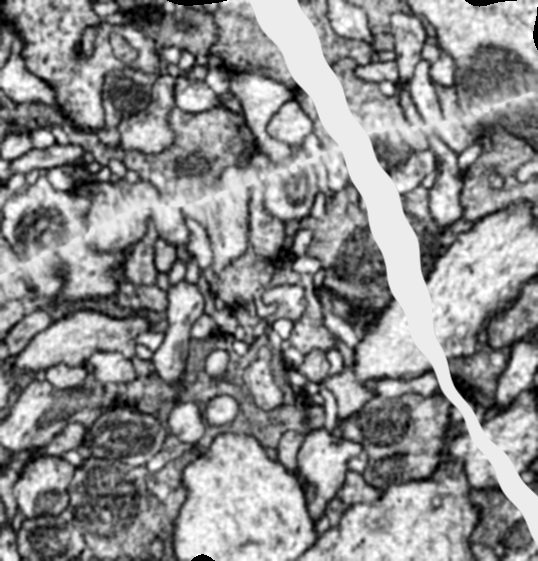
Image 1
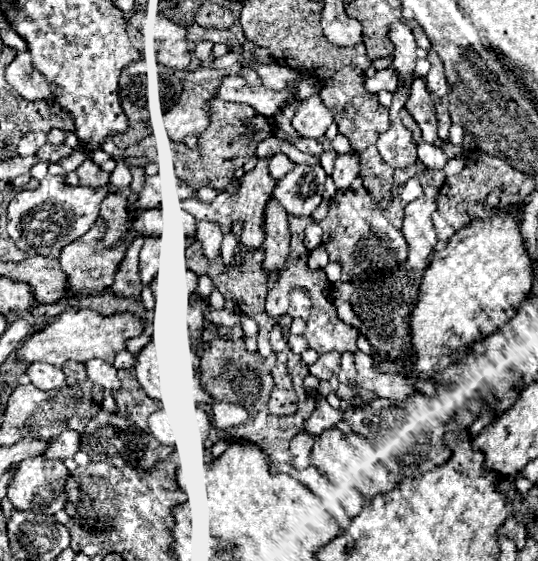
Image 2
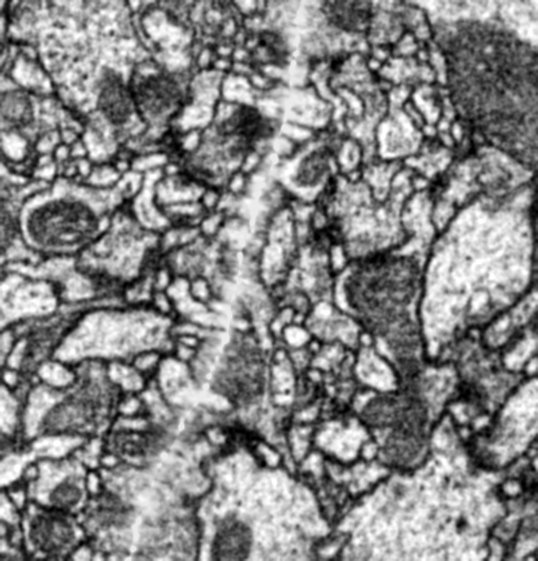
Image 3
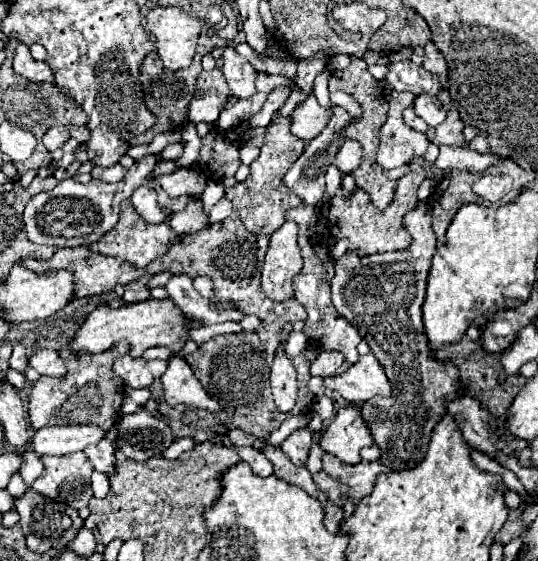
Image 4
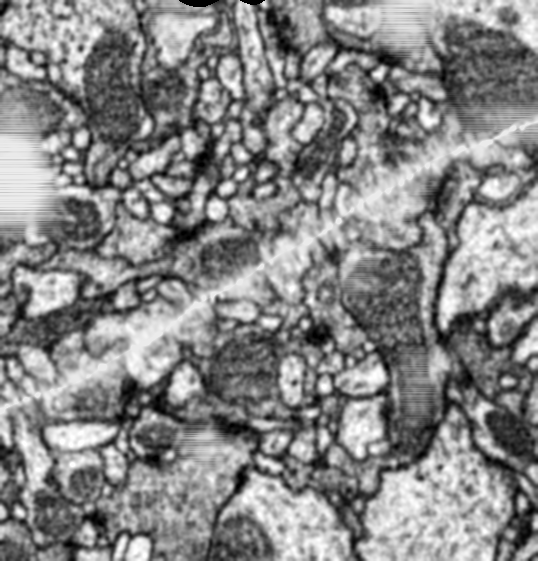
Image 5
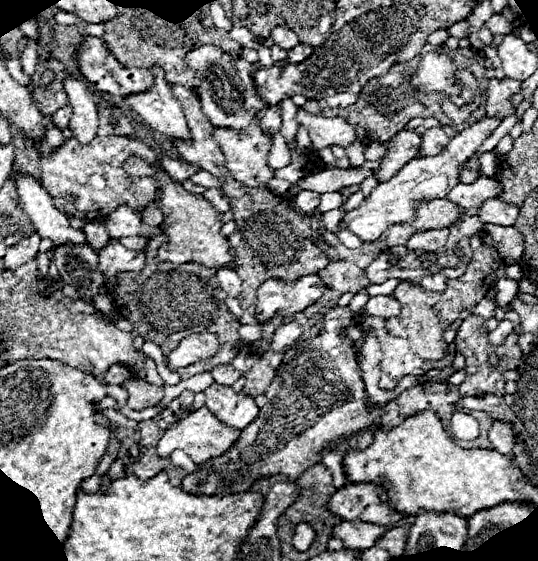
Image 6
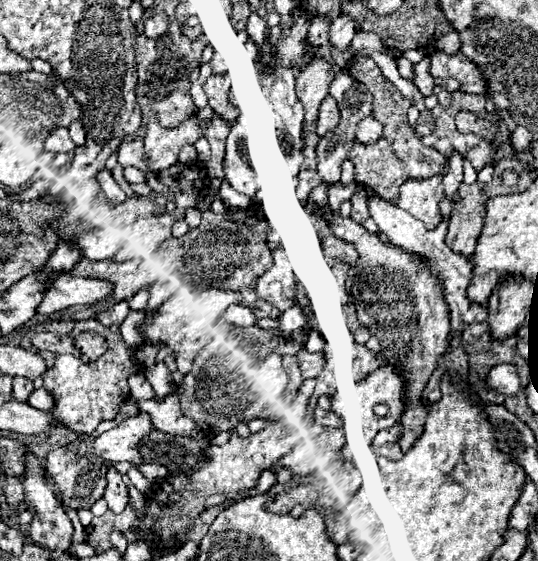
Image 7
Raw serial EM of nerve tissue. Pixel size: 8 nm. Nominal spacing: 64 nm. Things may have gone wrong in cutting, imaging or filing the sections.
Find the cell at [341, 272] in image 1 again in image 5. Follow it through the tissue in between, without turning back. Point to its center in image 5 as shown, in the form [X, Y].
[391, 226]

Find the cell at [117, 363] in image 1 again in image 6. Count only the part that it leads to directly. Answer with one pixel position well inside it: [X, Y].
[124, 223]

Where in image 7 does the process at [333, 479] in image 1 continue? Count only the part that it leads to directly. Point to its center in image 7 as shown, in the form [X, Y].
[385, 387]

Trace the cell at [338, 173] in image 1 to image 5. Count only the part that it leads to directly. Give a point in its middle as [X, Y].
[348, 151]

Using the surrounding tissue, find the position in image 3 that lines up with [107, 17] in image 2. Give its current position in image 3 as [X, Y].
[113, 17]

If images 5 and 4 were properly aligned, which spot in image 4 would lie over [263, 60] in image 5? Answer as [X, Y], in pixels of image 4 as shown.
[268, 57]

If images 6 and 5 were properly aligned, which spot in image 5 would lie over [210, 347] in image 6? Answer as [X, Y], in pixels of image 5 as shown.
[300, 363]

